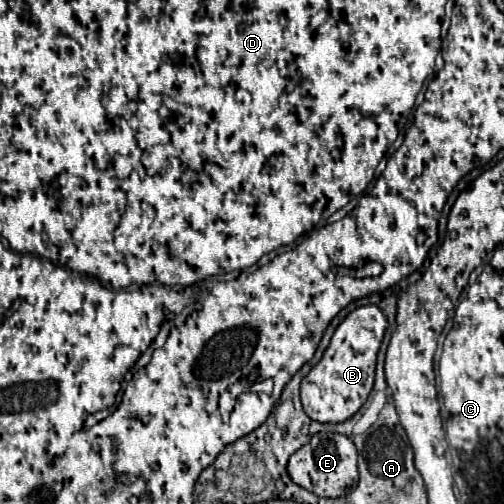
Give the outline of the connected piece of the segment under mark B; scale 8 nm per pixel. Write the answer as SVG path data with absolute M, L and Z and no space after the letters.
M375 305L357 307L343 319L343 323L335 329L321 361L301 383L303 409L311 419L319 423L343 423L363 407L373 389L375 361L385 329L387 319Z

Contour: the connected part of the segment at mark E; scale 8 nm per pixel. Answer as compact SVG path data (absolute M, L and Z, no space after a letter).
M317 433L307 445L289 457L287 473L293 483L315 493L317 497L345 497L359 481L357 449L353 441L339 433Z

